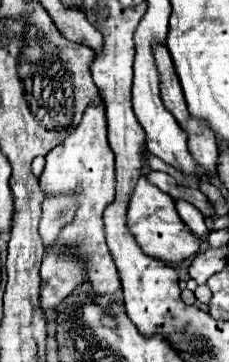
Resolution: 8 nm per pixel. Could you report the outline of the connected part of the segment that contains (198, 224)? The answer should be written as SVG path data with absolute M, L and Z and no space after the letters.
M178 199L178 201L176 201L176 211L178 211L180 219L186 223L186 227L192 231L194 237L198 237L198 239L206 239L206 237L210 235L206 223L204 223L202 213L200 213L192 203Z

